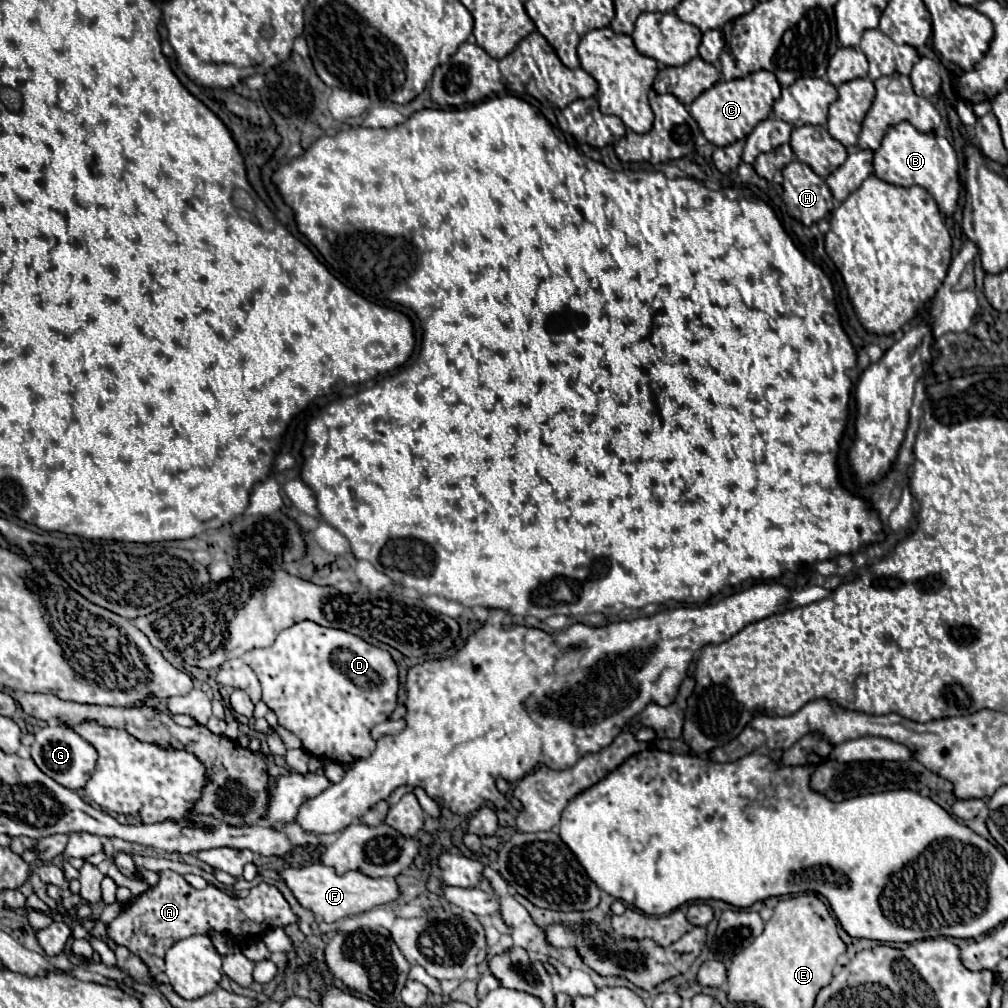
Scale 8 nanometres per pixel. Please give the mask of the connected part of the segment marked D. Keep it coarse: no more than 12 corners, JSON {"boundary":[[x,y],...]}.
{"boundary":[[314,621],[254,649],[262,701],[306,753],[370,757],[390,653]]}

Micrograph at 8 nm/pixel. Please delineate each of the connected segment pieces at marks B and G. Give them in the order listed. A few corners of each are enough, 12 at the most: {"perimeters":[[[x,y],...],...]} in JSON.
{"perimeters":[[[906,121],[874,153],[876,177],[924,187],[946,217],[960,197],[946,138]],[[68,725],[36,731],[32,759],[76,791],[98,754]]]}

